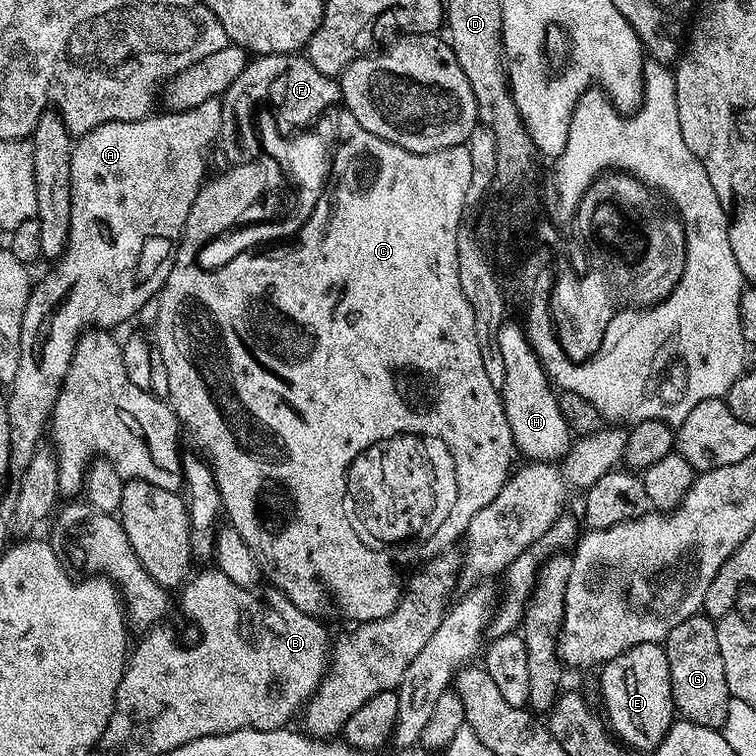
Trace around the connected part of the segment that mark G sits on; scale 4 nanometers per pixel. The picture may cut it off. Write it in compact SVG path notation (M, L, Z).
M697 614L678 622L674 630L662 642L666 662L670 666L672 700L681 717L698 726L723 729L726 722L729 694L726 686L726 670L722 666L722 650L718 650L716 620Z

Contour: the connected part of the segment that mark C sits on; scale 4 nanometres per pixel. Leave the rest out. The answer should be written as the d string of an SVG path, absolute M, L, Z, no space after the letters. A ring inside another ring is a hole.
M344 110L344 111L341 111L341 116L340 116L340 117L338 117L338 118L337 118L337 120L336 120L336 124L337 124L337 126L338 126L338 127L340 127L340 136L341 136L341 138L342 138L342 139L344 139L344 145L342 145L342 146L341 146L341 148L340 148L340 149L338 149L338 150L337 150L337 149L335 149L335 152L334 152L334 155L333 155L333 157L332 157L332 167L331 167L331 169L330 169L330 175L329 175L329 178L328 178L328 183L327 183L327 184L325 184L325 185L324 185L324 192L323 192L323 193L322 193L322 194L321 194L321 195L320 195L320 197L319 197L319 198L318 198L318 202L317 202L317 203L316 203L316 205L315 205L315 206L314 206L314 210L313 210L313 211L312 211L312 213L311 213L311 214L310 214L310 218L309 218L309 219L308 219L308 221L307 221L307 222L305 222L305 223L304 223L304 224L303 224L303 226L302 226L302 227L300 227L300 231L299 231L299 232L297 232L297 233L296 233L296 235L295 235L295 236L293 236L293 237L291 237L291 239L289 239L289 240L288 240L288 241L287 241L287 242L276 242L276 243L273 243L273 244L272 244L272 245L271 245L271 246L264 246L264 247L261 247L261 250L260 250L260 253L258 253L258 254L257 254L257 255L256 255L256 256L244 256L244 255L243 255L243 254L238 254L238 258L236 258L236 264L232 264L232 263L230 263L230 262L226 262L226 266L222 266L222 267L221 267L221 268L201 268L201 267L200 267L200 265L199 265L199 264L197 264L197 262L196 262L196 253L197 253L197 252L199 252L199 251L200 251L200 247L201 247L201 246L202 246L202 245L203 245L203 244L205 244L205 243L206 243L206 242L210 242L210 241L211 241L211 240L212 240L212 239L214 239L214 238L215 238L215 236L221 236L221 235L222 235L222 234L223 234L223 233L224 233L224 232L231 232L231 231L232 231L232 229L233 229L233 228L238 228L238 227L241 227L241 226L247 226L247 225L249 225L249 224L258 224L258 223L261 223L261 222L268 222L268 221L271 221L271 220L272 220L272 219L273 219L273 216L272 216L272 211L274 211L274 210L275 210L275 208L276 208L276 207L278 207L278 206L279 206L279 204L280 204L280 191L282 191L282 190L283 190L283 188L284 188L284 184L285 184L285 188L286 188L286 177L285 177L285 175L284 175L284 171L283 171L283 170L282 170L282 169L280 169L280 167L279 167L279 166L278 166L278 162L274 162L274 158L270 158L270 157L269 157L269 156L266 156L266 155L263 155L263 154L260 154L260 155L257 155L257 156L258 156L258 158L256 158L256 157L255 157L255 158L248 158L248 159L245 159L245 160L244 160L244 161L245 161L245 163L246 163L246 165L248 165L248 168L252 168L252 184L236 184L236 180L232 180L232 169L231 169L231 167L230 167L230 166L228 166L228 167L225 167L225 168L224 168L224 169L223 169L223 171L221 171L221 172L220 172L220 176L216 176L216 177L214 177L214 178L213 178L213 180L212 180L212 177L211 177L211 179L209 179L209 180L208 180L208 181L207 181L207 182L206 182L206 183L205 183L205 184L204 184L204 185L203 185L203 186L201 186L201 188L200 188L200 189L199 189L199 190L198 190L198 198L194 198L194 206L190 206L190 218L186 218L186 226L185 226L185 227L184 227L184 233L183 233L183 234L181 234L181 236L180 236L180 242L179 242L179 244L177 244L177 246L176 246L176 255L175 255L175 257L174 257L174 259L173 259L173 261L172 261L172 269L171 269L171 270L170 270L170 274L169 274L169 275L168 275L168 277L167 277L167 278L166 278L166 282L165 282L165 283L164 283L164 287L163 287L163 288L161 288L161 289L160 289L160 291L159 291L159 293L158 293L158 299L157 299L157 300L156 300L156 301L155 301L155 304L154 304L154 309L155 309L155 308L156 308L156 340L155 340L155 336L154 336L154 348L155 348L155 351L156 351L156 352L157 352L157 353L158 353L158 360L159 360L159 363L161 363L161 364L164 364L164 365L165 365L165 366L166 366L166 370L167 370L167 371L168 371L168 395L167 395L167 397L166 397L166 399L167 399L167 401L168 401L168 403L169 403L169 404L171 404L171 405L172 405L172 411L173 411L173 412L175 412L175 414L176 414L176 419L177 419L177 420L179 420L179 421L180 421L180 423L181 423L181 425L183 425L183 427L184 427L184 428L185 428L185 429L187 429L187 431L188 431L188 428L189 428L189 430L190 430L190 431L192 431L192 432L193 432L193 434L194 434L194 435L196 435L196 440L197 440L197 442L198 442L198 443L200 443L200 444L201 444L201 446L202 446L202 447L204 447L204 448L205 448L205 450L206 450L206 451L208 451L208 454L207 454L207 453L206 453L206 456L207 456L207 459L208 459L208 460L209 460L209 461L210 461L210 465L211 465L211 469L212 469L212 473L213 473L213 475L214 475L214 476L215 476L215 477L216 477L216 482L217 482L217 486L218 486L218 490L219 490L219 491L220 491L220 497L221 497L221 498L222 498L222 502L223 502L223 503L224 503L224 506L223 506L223 509L222 509L222 512L223 512L223 515L224 515L224 516L225 516L225 517L226 517L226 520L227 520L227 516L228 516L228 520L227 520L227 523L228 523L228 524L229 524L229 525L231 525L231 527L233 527L233 528L236 528L236 529L237 529L237 530L238 530L238 534L242 534L242 538L243 538L243 539L244 539L244 541L245 541L245 542L246 542L246 546L250 546L250 550L251 550L251 551L252 551L252 553L254 553L254 555L255 555L255 556L256 556L256 557L258 557L258 558L259 558L259 559L260 559L260 560L261 560L261 561L263 561L263 563L264 563L264 564L265 564L265 565L267 565L267 568L266 568L266 576L267 576L267 579L268 579L268 576L269 576L269 578L270 578L270 579L272 579L272 584L273 584L273 586L274 586L274 587L276 587L276 588L277 588L277 590L278 590L278 591L280 591L280 592L284 592L284 596L285 596L285 597L284 597L284 598L283 598L283 599L284 599L284 600L285 600L285 601L287 601L287 603L289 603L289 604L292 604L292 605L294 605L294 606L295 606L295 607L296 607L296 608L297 608L297 609L298 609L298 610L299 610L299 611L300 611L300 612L305 612L305 613L306 613L306 614L310 614L310 615L311 615L311 616L315 616L315 617L317 617L317 618L320 618L320 617L323 617L323 615L322 615L322 614L323 614L323 612L324 612L324 611L326 611L326 610L327 610L327 608L328 608L328 596L332 596L332 604L333 604L333 606L334 606L334 607L336 607L336 608L337 608L337 610L338 610L338 611L340 611L340 612L341 612L341 614L342 614L342 615L344 615L344 616L345 616L345 618L346 618L346 619L348 619L348 620L352 620L352 621L351 621L351 622L363 622L363 621L365 621L365 620L377 620L377 619L378 619L378 618L386 618L386 616L387 616L387 615L388 615L388 614L390 614L390 613L391 613L391 612L393 612L393 610L395 610L395 609L396 609L396 607L397 607L397 606L398 606L398 604L399 604L399 602L400 602L400 599L401 599L401 595L402 595L402 578L401 578L401 582L400 582L400 573L402 573L402 569L403 569L403 568L404 568L404 567L405 567L405 565L404 565L404 564L403 564L403 562L386 562L386 564L390 564L390 568L386 568L386 566L382 566L382 568L380 568L380 570L372 570L372 568L368 568L368 564L362 564L362 558L360 558L360 560L359 560L359 562L358 562L358 566L357 566L357 567L356 567L356 568L355 568L355 570L350 570L350 568L348 568L348 518L350 518L350 522L352 522L352 524L354 524L354 522L360 522L360 514L364 514L364 511L363 511L363 510L358 510L358 506L362 506L362 504L364 504L364 502L366 502L366 504L368 504L368 506L370 506L370 508L368 508L368 506L366 506L366 510L368 510L368 512L366 512L366 514L370 514L370 518L368 518L368 522L372 522L372 516L376 516L376 522L378 522L378 516L385 516L385 518L386 518L386 519L387 519L387 520L389 520L389 519L390 519L390 518L392 518L392 514L390 514L390 512L392 512L392 498L394 498L394 492L390 492L390 486L391 486L391 488L496 488L496 489L498 489L498 490L502 490L502 486L503 486L503 485L504 485L504 483L505 483L505 482L507 482L507 480L508 480L508 477L509 477L509 475L510 475L510 473L511 473L511 472L512 472L512 471L513 471L513 468L514 468L514 463L513 463L513 464L512 464L512 456L513 456L513 457L514 457L514 445L513 445L513 442L512 442L512 435L511 435L511 434L510 434L510 422L506 422L506 410L505 410L505 409L504 409L504 404L503 404L503 402L502 402L502 401L501 401L501 400L500 400L500 390L499 390L499 389L498 389L498 388L496 388L496 387L495 387L495 386L494 386L494 382L490 382L490 378L489 378L489 377L488 377L488 376L487 376L487 374L486 374L486 370L485 370L485 368L483 368L483 367L482 367L482 354L481 354L481 353L480 353L480 347L479 347L479 346L478 346L478 338L477 338L477 337L476 337L476 331L475 331L475 330L474 330L474 322L473 322L473 321L472 321L472 311L471 311L471 310L470 310L470 302L466 302L466 294L462 294L462 281L460 281L460 279L458 279L458 238L459 238L459 237L460 237L460 233L461 233L461 231L462 231L462 225L460 225L460 223L462 223L462 222L463 222L463 220L464 220L464 211L466 211L466 190L467 190L467 189L468 189L468 187L469 187L469 186L470 186L470 174L471 174L471 173L472 173L472 167L471 167L471 166L470 166L470 150L469 150L469 149L468 149L468 146L467 146L467 143L462 143L462 144L459 144L459 145L458 145L458 146L450 146L450 147L449 147L449 148L443 148L443 149L442 149L442 150L434 150L434 151L433 151L433 152L411 152L411 151L410 151L410 150L406 150L406 149L405 149L405 148L403 148L403 147L402 147L402 146L398 146L398 145L397 145L397 144L395 144L395 143L394 143L394 142L390 142L390 141L389 141L389 140L387 140L387 139L386 139L386 138L378 138L378 134L370 134L370 130L366 130L366 126L358 126L358 118L354 118L354 114L350 114L350 113L349 113L349 112L347 112L347 110ZM348 485L350 485L350 486L364 486L364 492L360 492L360 496L347 496L347 494L346 494L346 492L347 492L347 486L348 486Z

